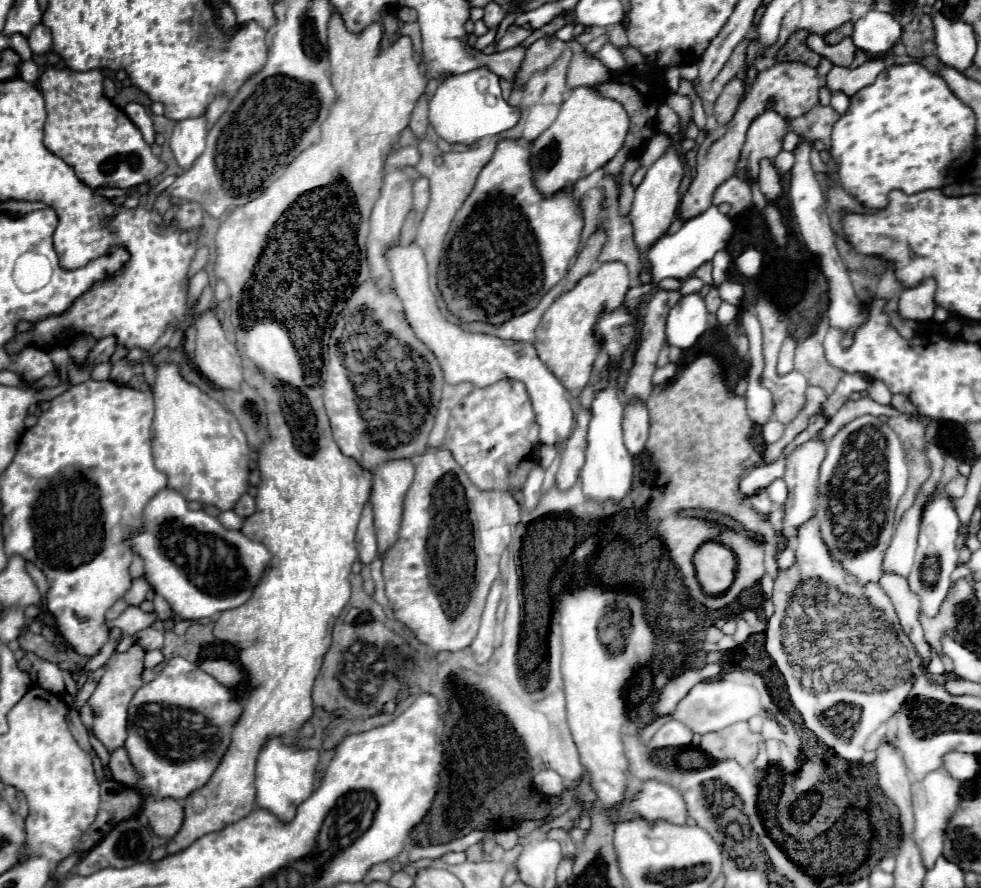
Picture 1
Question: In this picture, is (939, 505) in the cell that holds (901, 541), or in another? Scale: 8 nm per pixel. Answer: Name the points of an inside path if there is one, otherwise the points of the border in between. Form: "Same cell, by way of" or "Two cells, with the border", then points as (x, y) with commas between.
Two cells, with the border (916, 554), (921, 524), (921, 515), (924, 513), (925, 505), (929, 502), (929, 499), (933, 497), (933, 495), (937, 493), (937, 491), (939, 490)

